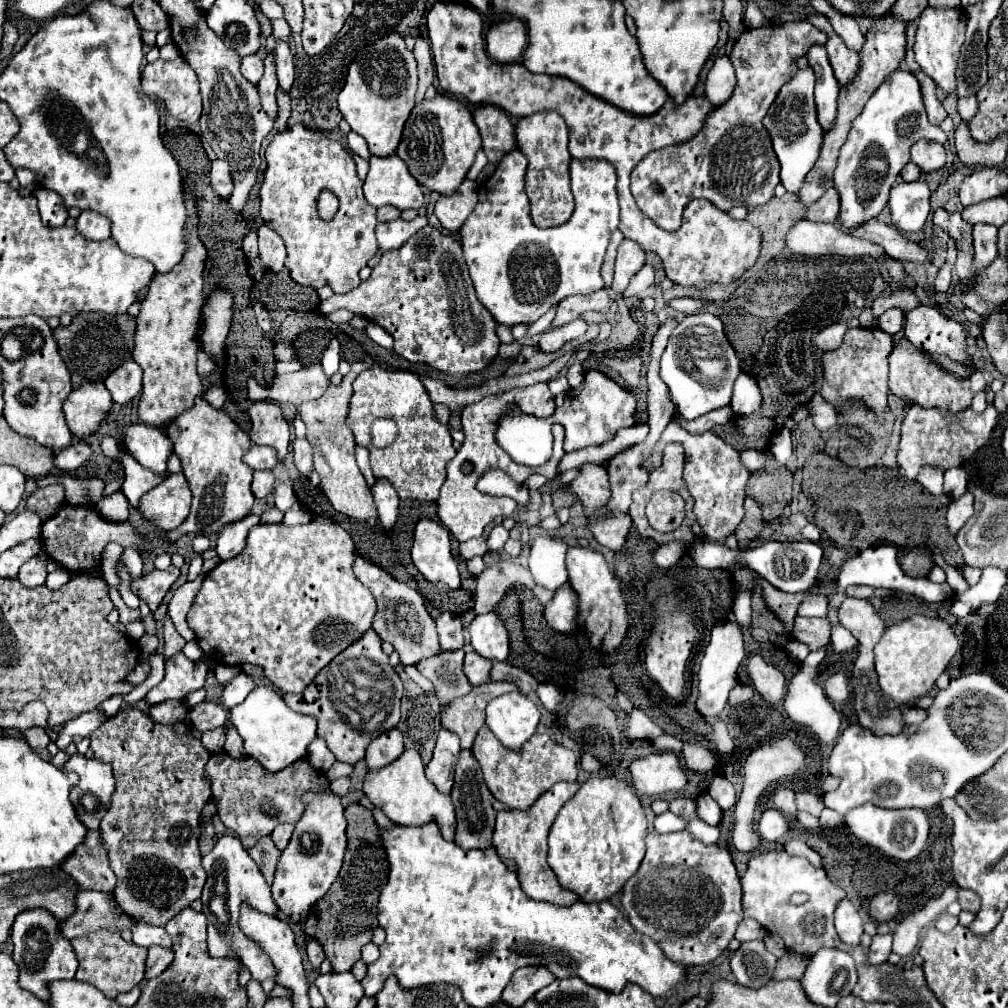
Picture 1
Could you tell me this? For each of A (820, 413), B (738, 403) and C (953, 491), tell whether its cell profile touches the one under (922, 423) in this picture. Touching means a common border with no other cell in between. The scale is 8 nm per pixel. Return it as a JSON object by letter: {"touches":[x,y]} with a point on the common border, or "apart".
{"A":"apart","B":"apart","C":{"touches":[952,467]}}

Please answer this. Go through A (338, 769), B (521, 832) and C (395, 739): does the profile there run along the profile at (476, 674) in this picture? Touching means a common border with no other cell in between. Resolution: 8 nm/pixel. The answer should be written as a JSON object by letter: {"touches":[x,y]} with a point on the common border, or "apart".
{"A":"apart","B":"apart","C":"apart"}

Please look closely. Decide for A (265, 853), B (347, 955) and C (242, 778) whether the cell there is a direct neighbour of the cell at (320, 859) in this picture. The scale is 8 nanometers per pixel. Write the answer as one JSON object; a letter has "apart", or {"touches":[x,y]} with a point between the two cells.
{"A":{"touches":[276,867]},"B":{"touches":[341,864]},"C":{"touches":[306,802]}}

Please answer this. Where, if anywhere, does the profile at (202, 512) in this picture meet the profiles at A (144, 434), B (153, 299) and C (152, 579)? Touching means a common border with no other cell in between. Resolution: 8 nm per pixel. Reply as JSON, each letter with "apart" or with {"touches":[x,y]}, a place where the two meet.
{"A":{"touches":[169,439]},"B":{"touches":[183,412]},"C":"apart"}

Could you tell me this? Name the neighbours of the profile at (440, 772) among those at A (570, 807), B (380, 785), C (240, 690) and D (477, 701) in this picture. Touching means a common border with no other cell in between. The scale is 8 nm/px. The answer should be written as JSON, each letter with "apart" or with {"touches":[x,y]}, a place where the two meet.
{"A":"apart","B":{"touches":[433,784]},"C":"apart","D":{"touches":[453,733]}}

